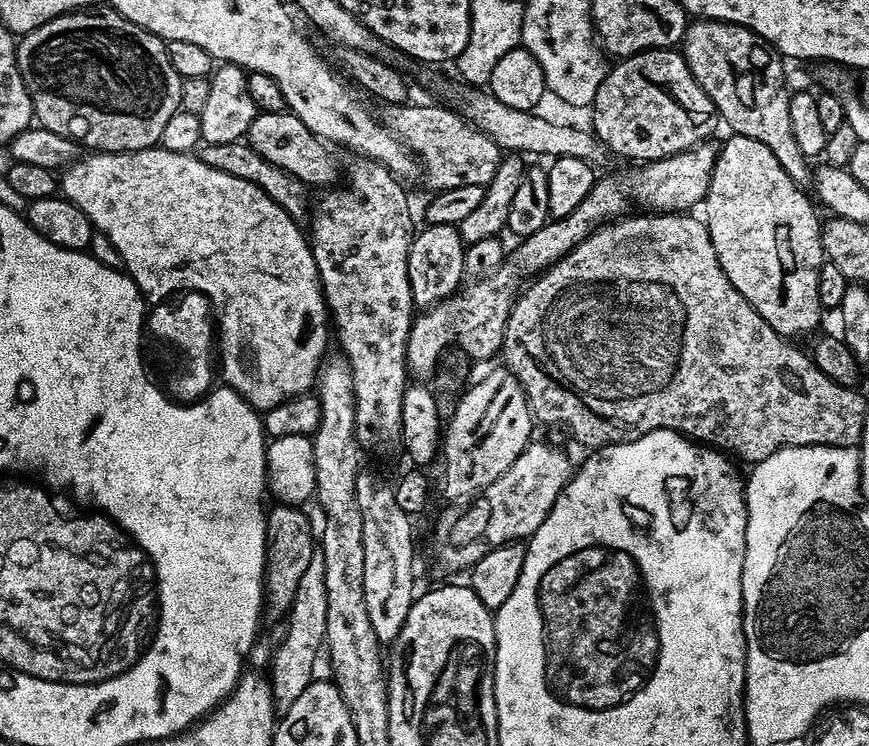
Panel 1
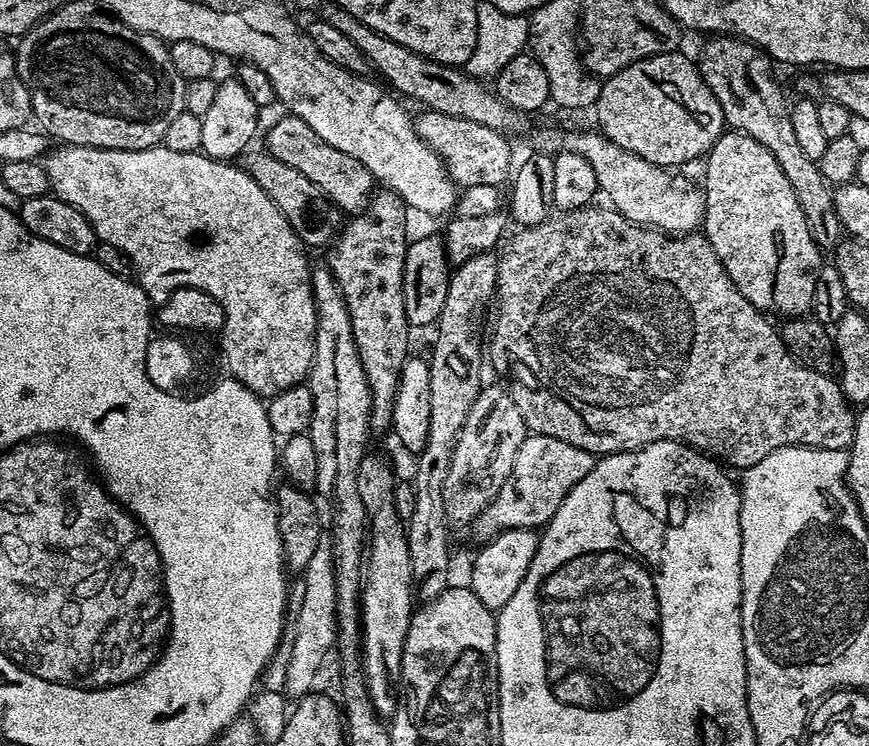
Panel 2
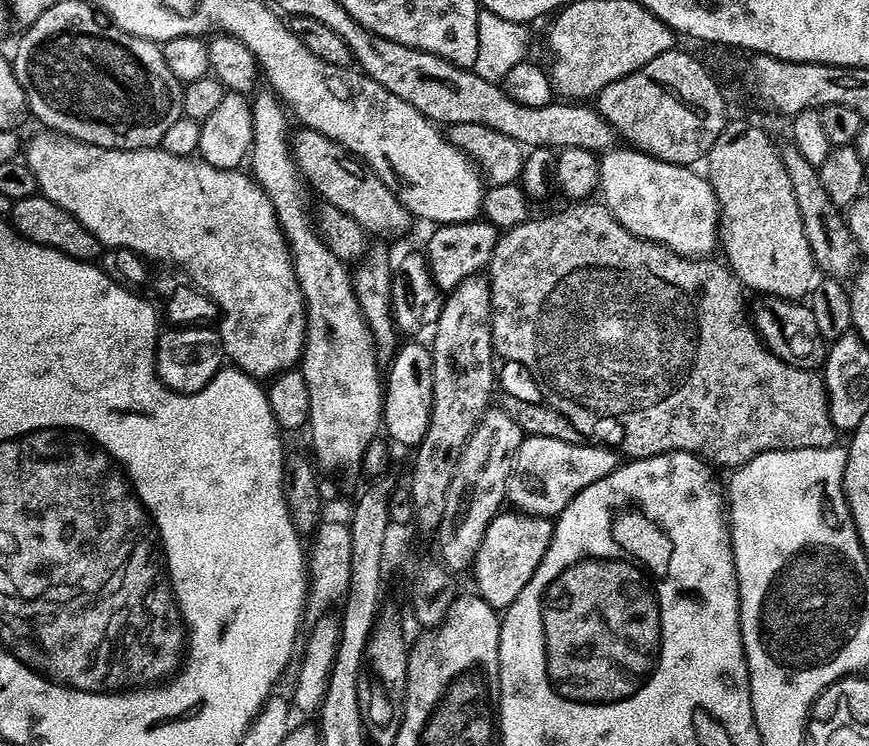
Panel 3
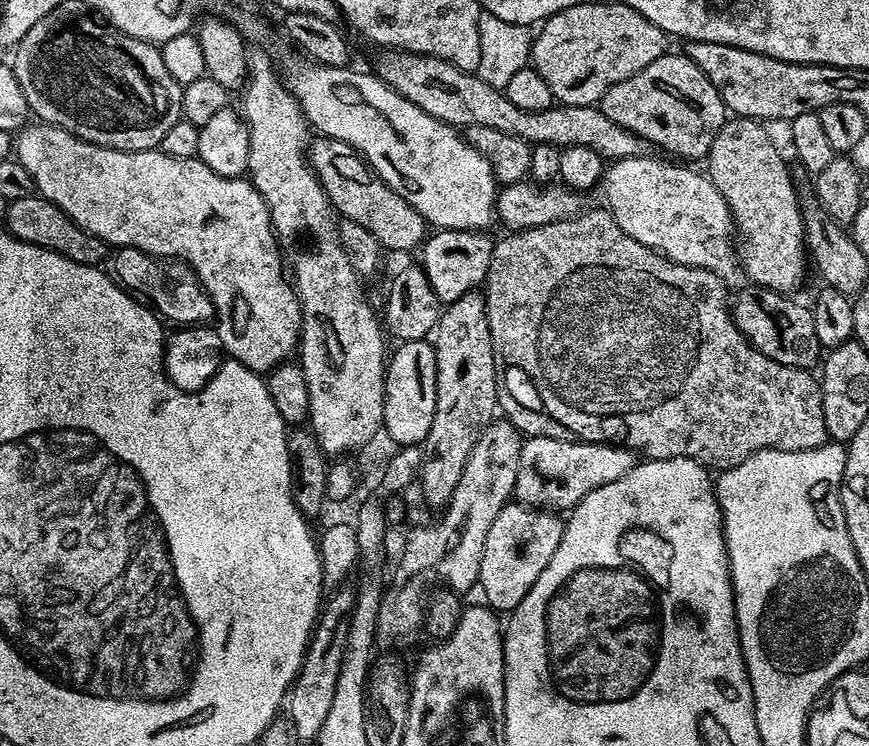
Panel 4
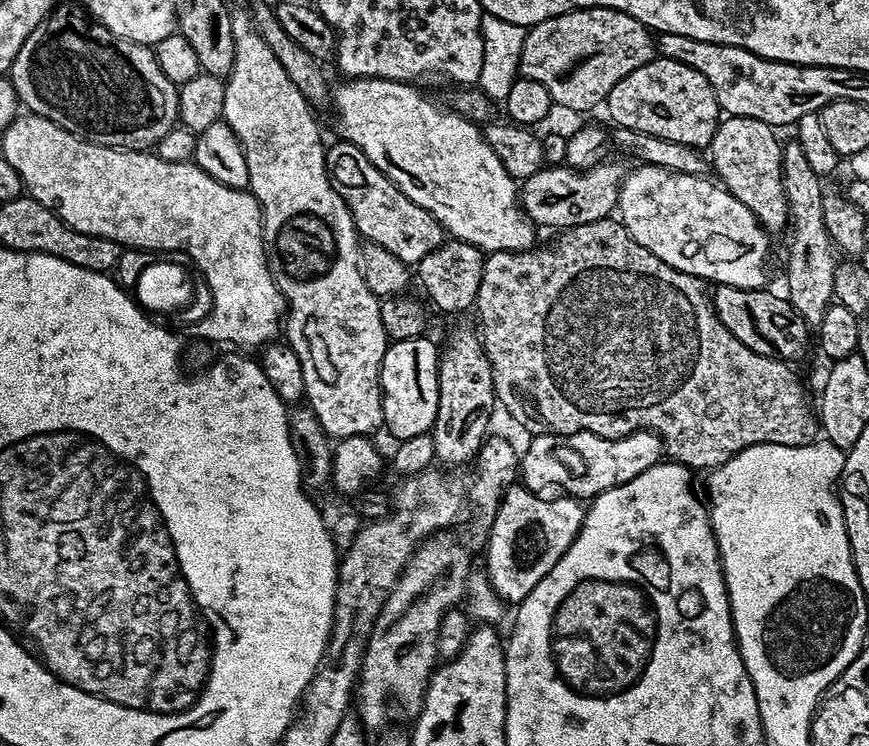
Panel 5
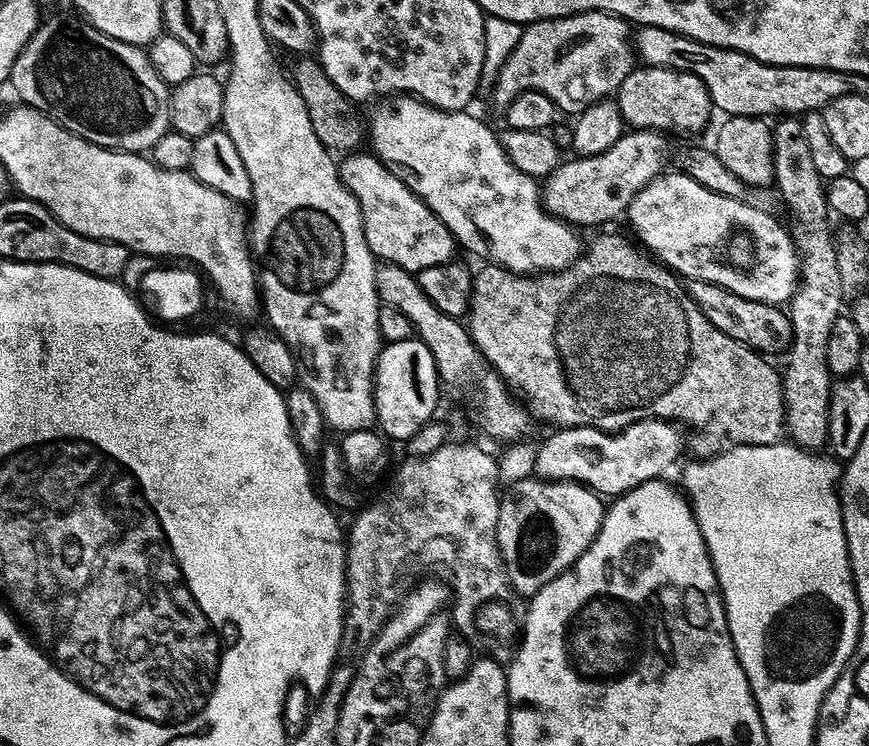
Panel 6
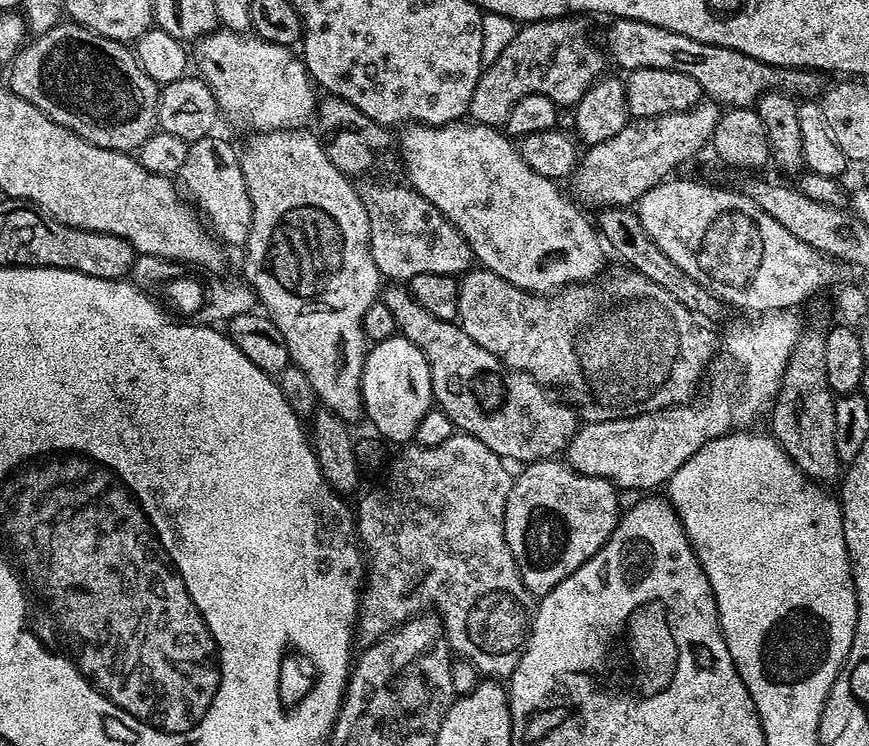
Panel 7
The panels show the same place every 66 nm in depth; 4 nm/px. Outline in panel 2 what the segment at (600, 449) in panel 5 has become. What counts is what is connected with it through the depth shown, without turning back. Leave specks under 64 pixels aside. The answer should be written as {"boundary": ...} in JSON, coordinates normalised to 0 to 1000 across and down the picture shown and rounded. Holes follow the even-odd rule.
{"boundary":[[[604,583],[601,598],[591,614],[589,634],[585,637],[583,646],[575,653],[573,662],[559,678],[559,684],[555,684],[555,689],[550,689],[550,694],[543,698],[541,713],[544,713],[552,727],[560,727],[570,721],[573,714],[588,708],[620,709],[638,694],[638,689],[642,684],[642,678],[647,678],[651,662],[656,662],[659,651],[670,646],[670,641],[674,641],[674,635],[679,635],[686,619],[687,613],[682,607],[670,603],[665,598],[656,598],[640,584]]]}

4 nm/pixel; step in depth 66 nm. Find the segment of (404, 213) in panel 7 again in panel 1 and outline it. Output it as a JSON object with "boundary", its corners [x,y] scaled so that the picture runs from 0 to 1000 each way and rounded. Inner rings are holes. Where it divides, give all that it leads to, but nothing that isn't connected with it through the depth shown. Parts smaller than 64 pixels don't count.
{"boundary":[[[330,147],[325,150],[299,150],[290,160],[290,166],[285,170],[283,192],[289,196],[298,209],[306,212],[306,217],[313,217],[315,223],[329,228],[334,235],[338,239],[343,239],[350,247],[356,249],[377,247],[373,249],[382,249],[388,245],[387,214],[377,205],[377,202],[380,202],[379,194],[369,188],[367,182],[361,181],[352,169],[352,164],[348,164],[348,158],[343,158],[337,150]]]}

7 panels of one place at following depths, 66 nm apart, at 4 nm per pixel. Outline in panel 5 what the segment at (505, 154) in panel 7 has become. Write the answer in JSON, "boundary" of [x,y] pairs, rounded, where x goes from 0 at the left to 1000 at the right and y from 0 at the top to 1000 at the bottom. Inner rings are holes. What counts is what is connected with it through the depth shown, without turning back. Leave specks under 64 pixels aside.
{"boundary":[[[405,105],[400,113],[391,113],[381,119],[380,139],[387,143],[387,172],[391,176],[390,186],[392,189],[412,196],[421,206],[421,212],[426,212],[426,217],[430,217],[430,223],[435,223],[435,228],[440,228],[440,233],[444,233],[444,239],[449,239],[449,244],[453,244],[453,249],[458,249],[458,255],[463,255],[463,260],[467,260],[467,265],[472,265],[472,271],[481,271],[481,276],[486,276],[486,282],[490,282],[511,304],[512,312],[517,318],[526,322],[535,322],[545,330],[550,330],[552,336],[560,340],[564,338],[605,338],[609,332],[618,326],[617,311],[618,302],[606,294],[603,280],[600,279],[596,267],[596,244],[582,228],[582,223],[578,223],[578,217],[573,212],[573,206],[568,206],[568,201],[564,201],[564,190],[559,190],[554,168],[536,160],[524,147],[517,147],[514,143],[505,145],[502,139],[496,139],[486,125],[479,119],[473,111],[464,107],[420,107],[418,105]]]}

